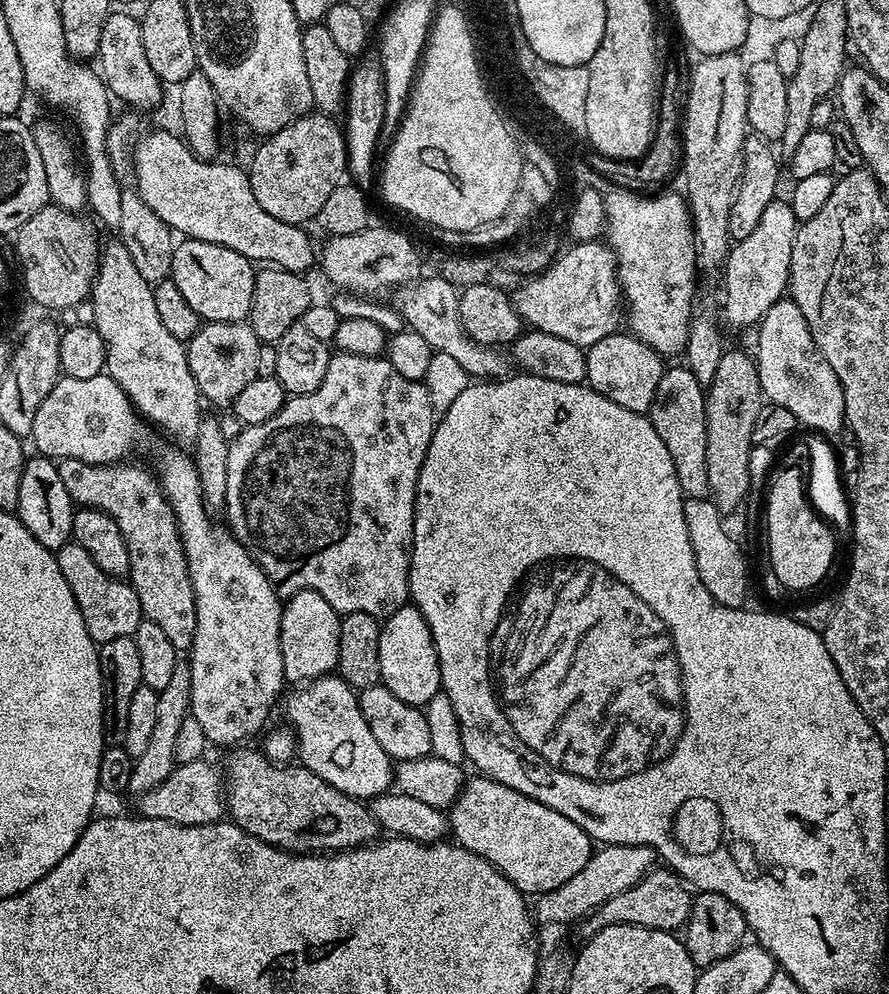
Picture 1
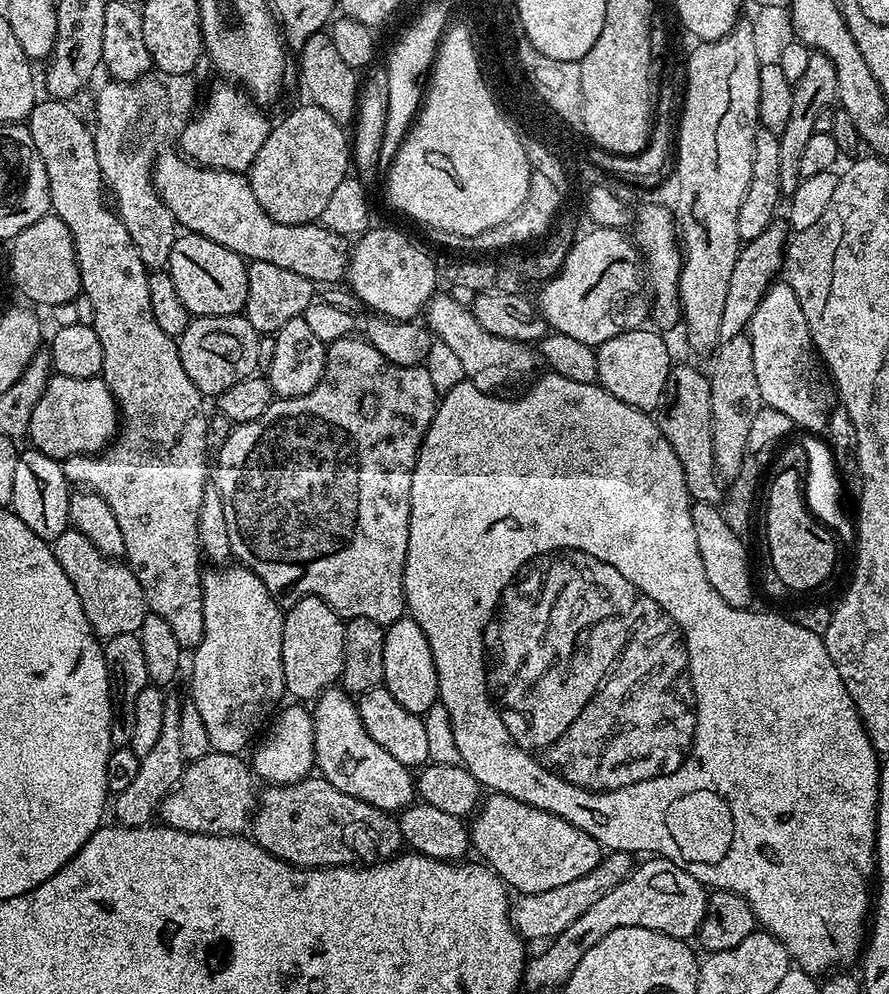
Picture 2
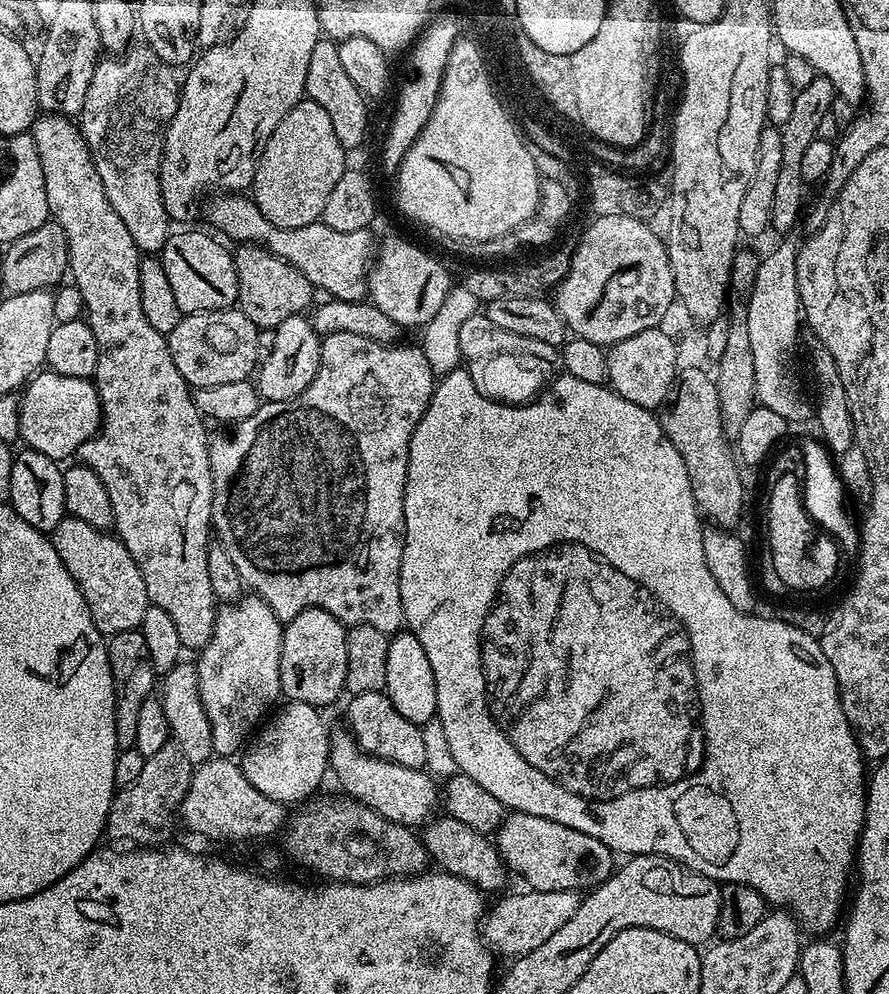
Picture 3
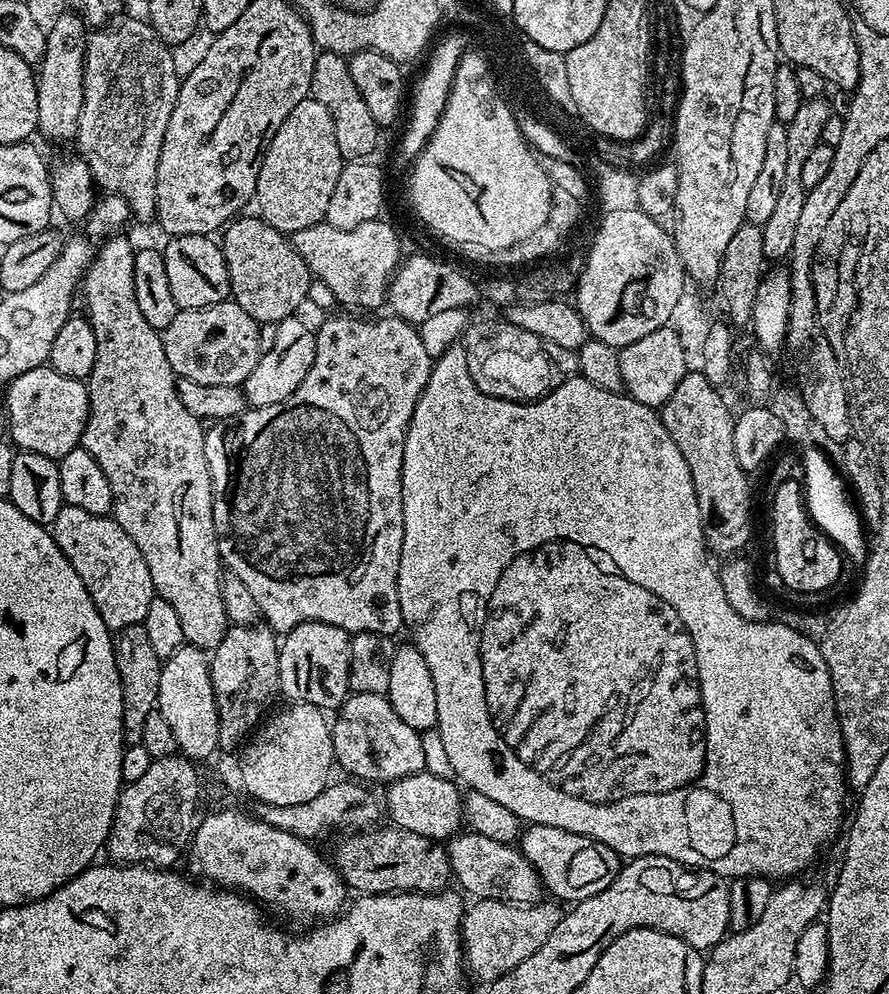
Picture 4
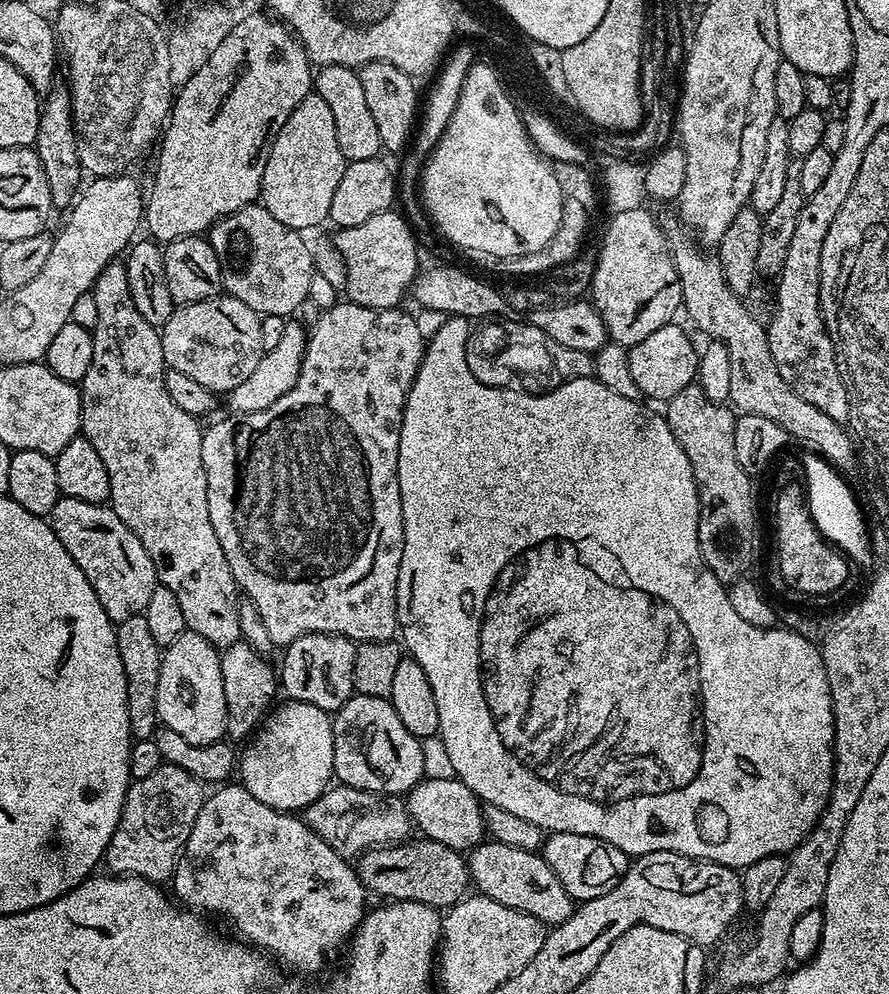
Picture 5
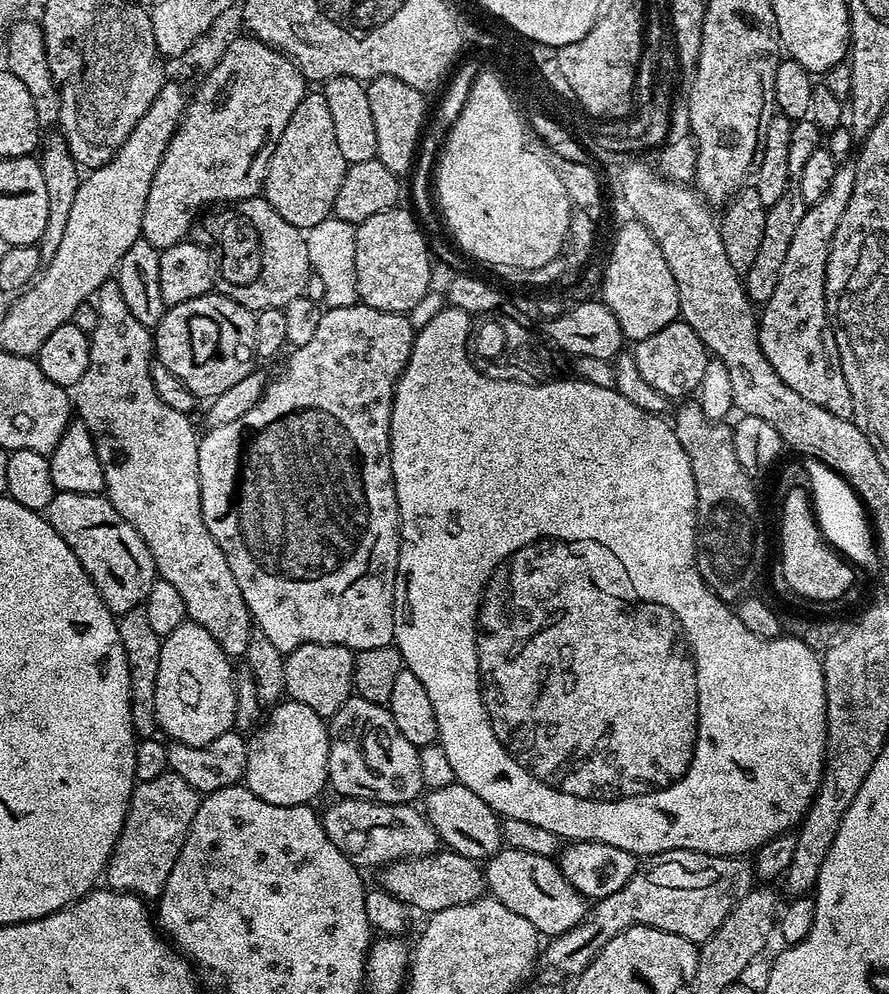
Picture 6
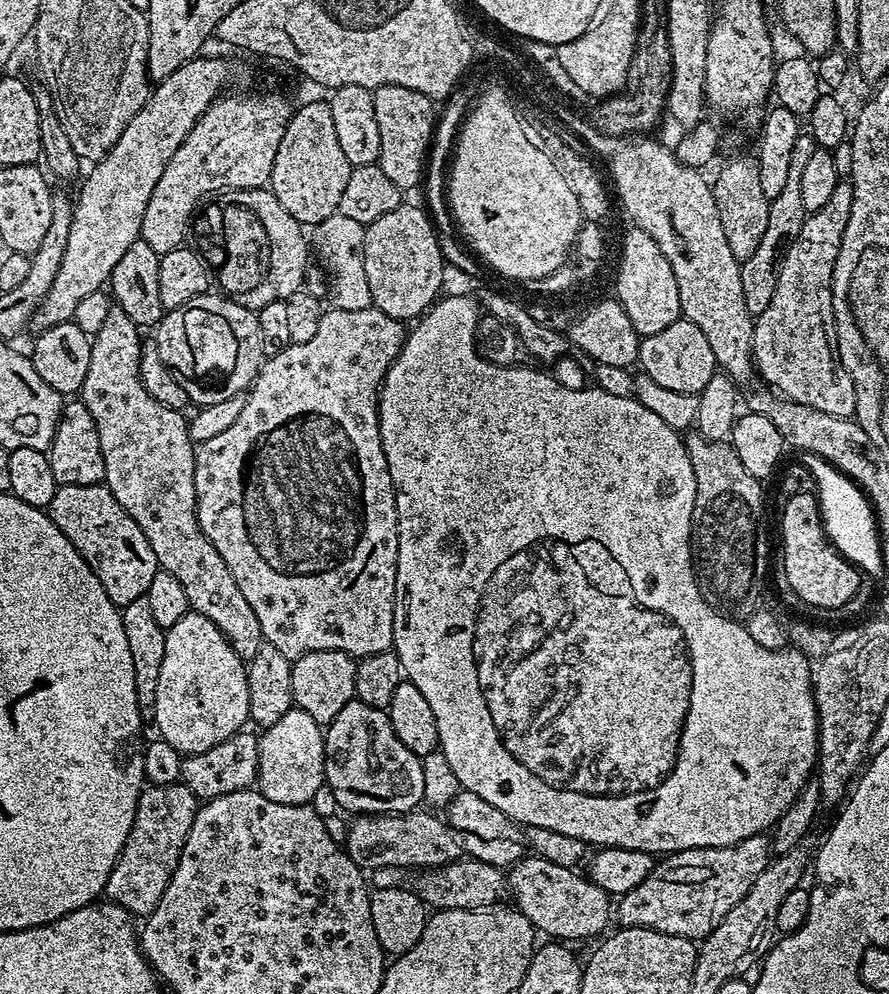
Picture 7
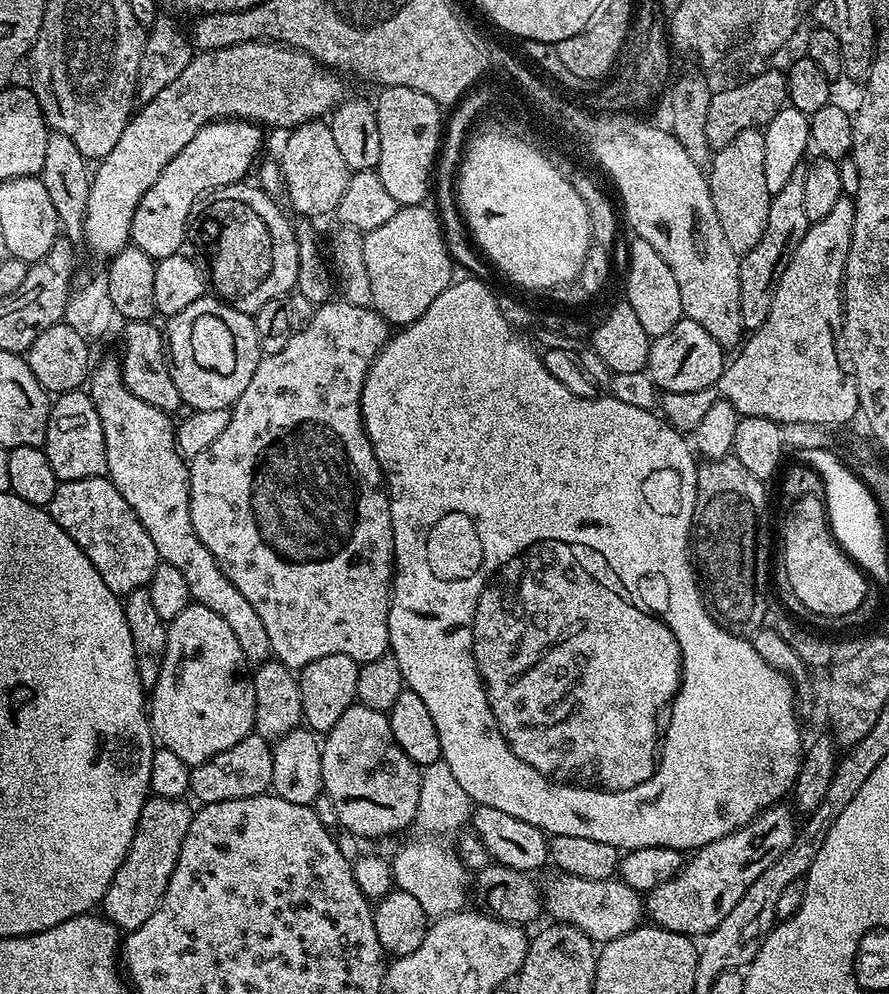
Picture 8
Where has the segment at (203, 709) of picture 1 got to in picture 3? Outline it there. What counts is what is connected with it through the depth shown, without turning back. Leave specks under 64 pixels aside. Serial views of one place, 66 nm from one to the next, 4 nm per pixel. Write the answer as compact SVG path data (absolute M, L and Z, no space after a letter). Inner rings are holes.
M245 594L239 600L224 602L217 607L212 641L206 647L199 649L200 660L195 661L198 694L206 710L206 718L210 718L212 750L217 757L235 757L245 747L249 737L257 731L261 721L269 715L268 707L276 699L281 699L280 655L283 637L284 624L276 617L274 610L266 606L266 602L260 596Z

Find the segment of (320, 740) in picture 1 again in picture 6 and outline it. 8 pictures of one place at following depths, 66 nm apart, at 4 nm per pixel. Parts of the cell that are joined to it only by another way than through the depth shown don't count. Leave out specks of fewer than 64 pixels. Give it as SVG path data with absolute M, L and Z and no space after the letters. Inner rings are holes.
M459 782L445 788L433 788L427 793L428 821L440 835L440 843L449 852L457 852L477 862L487 861L502 847L502 820L495 810L474 790Z

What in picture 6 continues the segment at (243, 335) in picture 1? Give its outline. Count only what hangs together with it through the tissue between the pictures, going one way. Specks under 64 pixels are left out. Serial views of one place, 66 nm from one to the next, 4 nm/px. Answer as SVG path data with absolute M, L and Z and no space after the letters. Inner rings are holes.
M209 294L173 304L154 329L154 356L197 398L211 398L230 390L254 370L257 363L254 330L256 317L223 294Z

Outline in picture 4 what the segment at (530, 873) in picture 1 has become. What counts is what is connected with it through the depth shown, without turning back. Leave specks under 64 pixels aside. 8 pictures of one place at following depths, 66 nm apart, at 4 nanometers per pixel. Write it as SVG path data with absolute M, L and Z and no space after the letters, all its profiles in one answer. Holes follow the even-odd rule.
M528 824L520 833L518 841L520 852L534 866L534 870L540 875L540 880L549 893L553 892L555 899L560 902L575 902L585 900L610 886L622 867L621 857L616 855L610 846L598 842L593 836L574 834L570 830L562 830L558 826L546 826L545 824Z

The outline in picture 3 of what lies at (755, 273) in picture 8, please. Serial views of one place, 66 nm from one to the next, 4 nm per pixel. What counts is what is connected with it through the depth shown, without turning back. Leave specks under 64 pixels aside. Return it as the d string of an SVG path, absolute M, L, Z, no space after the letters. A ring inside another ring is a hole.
M817 74L814 78L814 82L810 82L810 86L799 89L797 91L796 97L794 98L794 107L790 110L790 118L785 124L780 128L780 133L782 134L782 170L778 174L778 183L776 189L774 190L774 203L772 206L772 223L770 225L771 231L784 232L780 234L788 234L792 227L796 224L796 219L801 216L805 211L804 208L804 188L806 188L806 182L802 178L802 157L810 147L810 142L814 142L816 135L818 134L818 125L822 122L822 118L827 112L831 110L831 104L837 98L834 86L825 76Z

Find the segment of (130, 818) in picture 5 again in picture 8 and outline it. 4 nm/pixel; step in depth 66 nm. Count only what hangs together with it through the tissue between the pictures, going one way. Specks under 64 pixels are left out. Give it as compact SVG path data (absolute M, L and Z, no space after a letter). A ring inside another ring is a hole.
M149 795L142 806L136 833L130 842L130 850L122 866L118 866L118 874L114 874L102 901L103 915L111 920L117 929L125 933L138 930L138 926L142 926L142 922L146 922L146 918L150 918L154 910L158 910L168 889L170 874L174 874L174 866L178 862L186 830L190 830L193 815L193 805L187 799L175 800Z

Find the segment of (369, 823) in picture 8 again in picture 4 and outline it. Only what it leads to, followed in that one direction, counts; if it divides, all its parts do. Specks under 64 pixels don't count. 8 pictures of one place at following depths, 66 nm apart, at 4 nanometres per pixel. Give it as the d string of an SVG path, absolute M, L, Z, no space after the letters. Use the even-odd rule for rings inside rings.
M352 692L335 716L336 721L334 718L330 724L335 763L352 775L349 777L360 782L380 779L391 782L424 771L422 735L394 714L387 695Z

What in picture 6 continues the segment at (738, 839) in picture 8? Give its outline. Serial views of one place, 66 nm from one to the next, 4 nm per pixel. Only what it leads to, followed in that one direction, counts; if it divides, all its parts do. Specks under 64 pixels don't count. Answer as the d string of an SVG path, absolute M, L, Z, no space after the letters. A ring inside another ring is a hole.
M660 852L649 856L622 886L587 909L582 923L543 945L542 960L552 972L575 978L622 930L636 924L678 934L700 946L725 922L738 901L754 888L753 865L744 856L711 856L705 852Z

